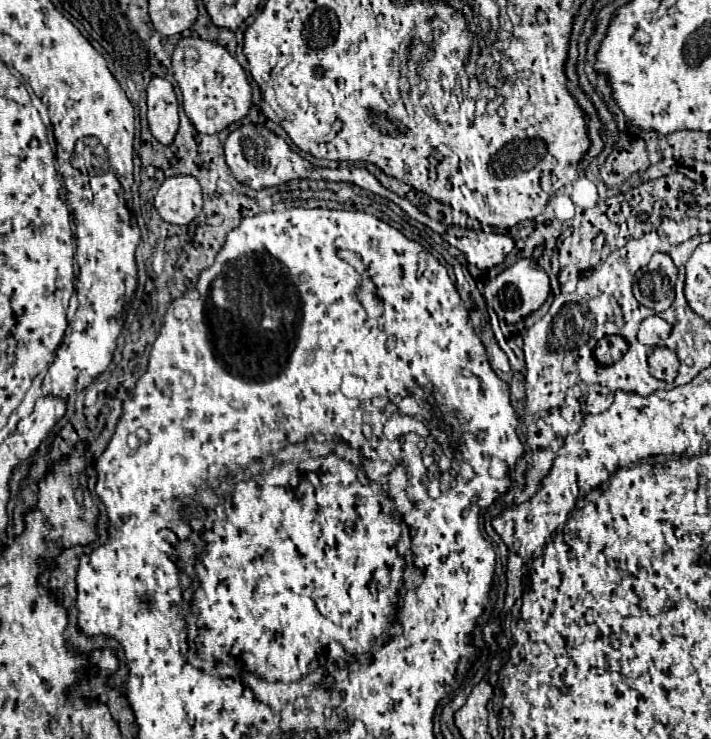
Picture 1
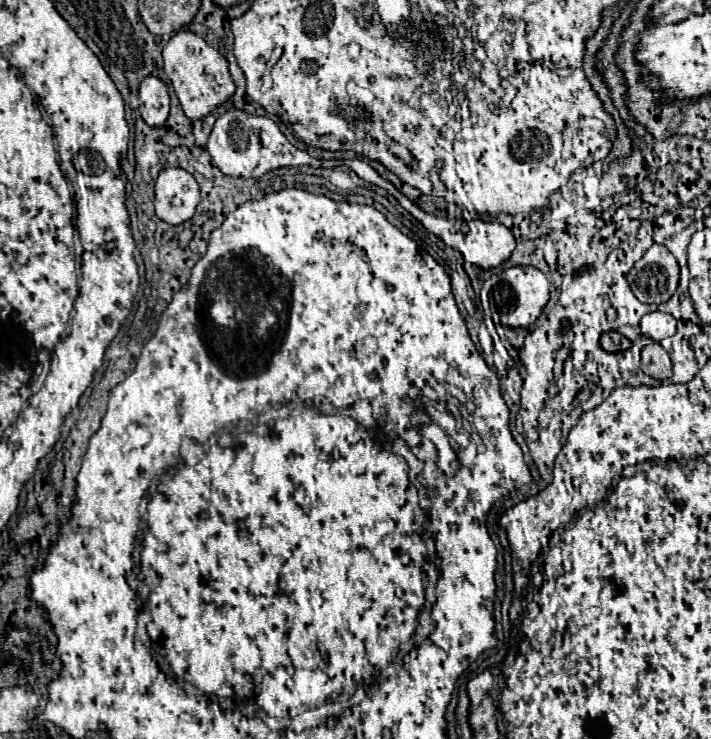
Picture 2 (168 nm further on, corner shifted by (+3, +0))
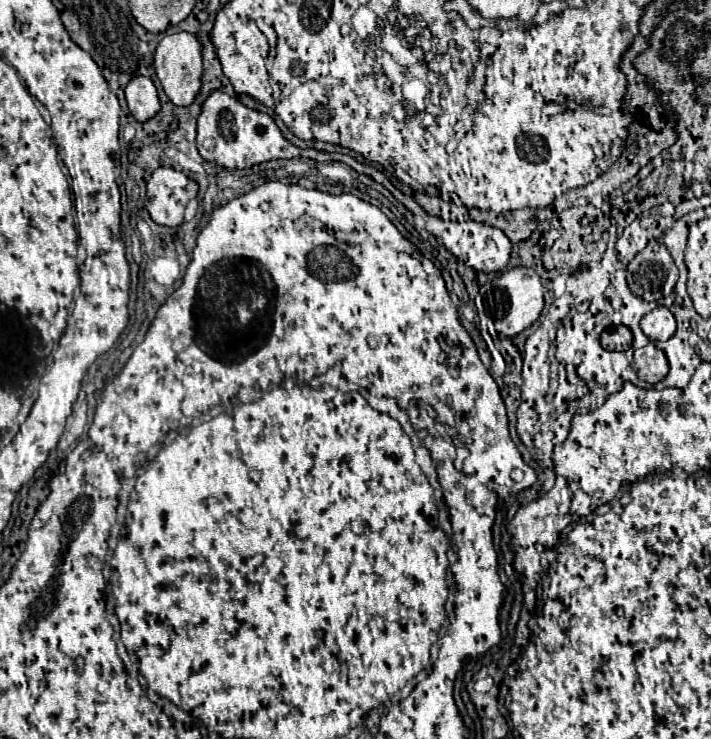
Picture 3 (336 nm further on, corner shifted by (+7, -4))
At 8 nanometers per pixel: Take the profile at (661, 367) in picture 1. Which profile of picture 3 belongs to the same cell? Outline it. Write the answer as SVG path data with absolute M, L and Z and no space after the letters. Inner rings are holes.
M646 345L634 351L634 369L640 379L656 385L668 375L668 361L656 345Z

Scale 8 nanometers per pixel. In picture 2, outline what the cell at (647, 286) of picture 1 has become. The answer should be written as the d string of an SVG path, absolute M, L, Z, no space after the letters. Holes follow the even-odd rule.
M652 245L628 273L632 293L650 305L668 301L678 287L678 261L664 245Z

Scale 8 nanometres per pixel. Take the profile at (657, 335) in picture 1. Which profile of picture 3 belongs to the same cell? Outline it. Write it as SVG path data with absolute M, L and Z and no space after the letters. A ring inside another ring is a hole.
M656 307L654 311L642 317L640 327L648 339L668 341L676 331L676 321L674 321L674 315L666 307Z

